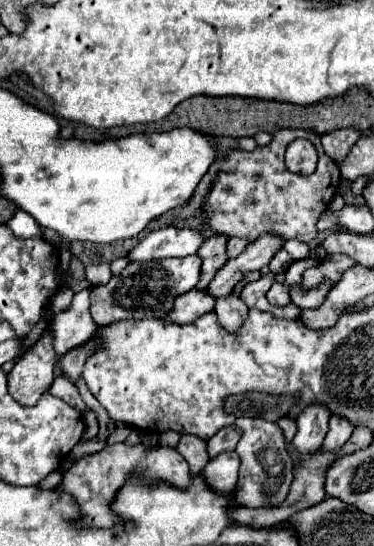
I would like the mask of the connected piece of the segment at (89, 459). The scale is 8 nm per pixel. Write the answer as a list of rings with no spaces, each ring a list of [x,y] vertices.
[[[116,443],[116,445],[108,445],[104,447],[100,453],[94,455],[84,455],[80,461],[76,461],[66,473],[64,473],[64,481],[58,487],[60,491],[70,493],[82,513],[82,527],[112,527],[118,517],[110,511],[110,505],[116,497],[116,493],[120,491],[120,487],[124,485],[124,481],[132,475],[132,473],[142,475],[146,481],[168,481],[172,485],[178,487],[186,487],[190,481],[190,469],[188,463],[182,459],[180,453],[176,453],[172,447],[154,447],[154,449],[146,449],[144,445],[124,445],[124,443]]]

